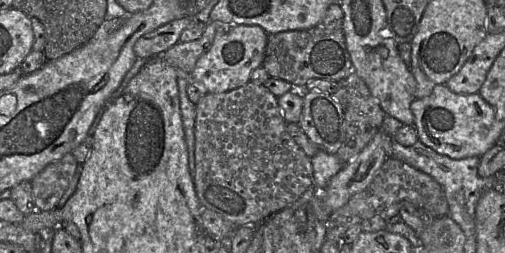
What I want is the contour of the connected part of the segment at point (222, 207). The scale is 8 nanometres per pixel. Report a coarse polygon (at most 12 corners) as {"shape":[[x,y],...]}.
{"shape":[[278,99],[195,104],[194,187],[235,228],[313,186]]}

